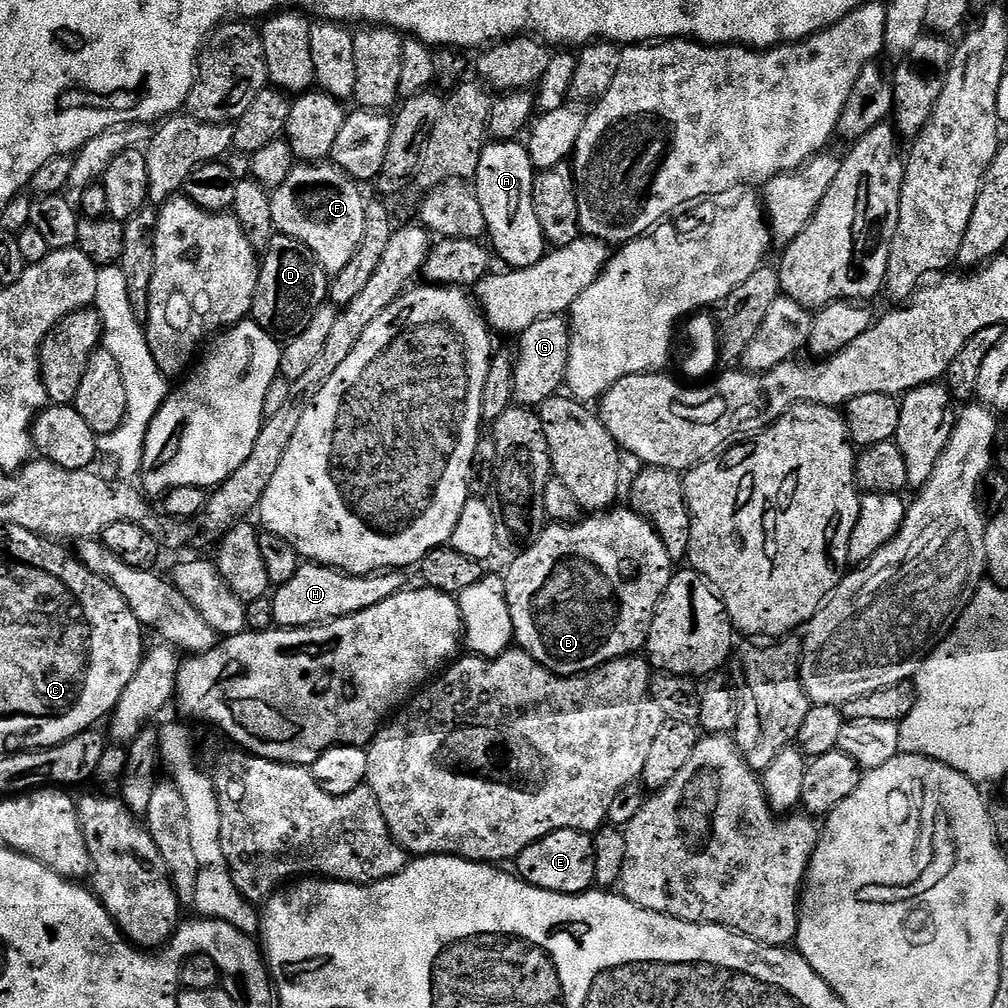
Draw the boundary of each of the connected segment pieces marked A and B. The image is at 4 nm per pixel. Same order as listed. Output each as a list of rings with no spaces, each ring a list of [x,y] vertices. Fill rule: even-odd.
[[[498,140],[485,143],[480,151],[478,170],[474,177],[474,191],[485,214],[487,239],[501,265],[509,269],[534,266],[546,254],[546,241],[538,214],[534,210],[534,182],[536,172],[527,147],[516,140]]]
[[[613,507],[607,512],[585,515],[579,522],[573,522],[569,525],[549,523],[544,531],[521,551],[524,553],[509,566],[508,572],[506,571],[504,576],[506,598],[510,606],[510,618],[514,622],[515,643],[522,651],[533,656],[542,667],[550,670],[556,676],[582,676],[586,672],[593,672],[595,668],[602,667],[603,664],[609,664],[611,660],[637,655],[647,645],[648,631],[652,625],[656,607],[666,590],[666,586],[670,586],[672,581],[674,561],[670,558],[662,538],[654,530],[654,526],[650,526],[648,520],[643,520],[639,514],[633,512],[631,507],[620,507]]]

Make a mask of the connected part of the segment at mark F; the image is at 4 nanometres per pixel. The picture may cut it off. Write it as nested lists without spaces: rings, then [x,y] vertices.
[[[331,162],[297,163],[286,182],[271,193],[275,231],[306,245],[325,272],[340,272],[354,258],[366,226],[366,199],[360,188],[357,181]]]

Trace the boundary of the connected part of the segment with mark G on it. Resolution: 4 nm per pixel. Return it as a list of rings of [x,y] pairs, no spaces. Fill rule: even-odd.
[[[547,316],[519,333],[515,363],[514,401],[535,409],[561,391],[568,373],[569,334],[571,327],[565,317]]]

